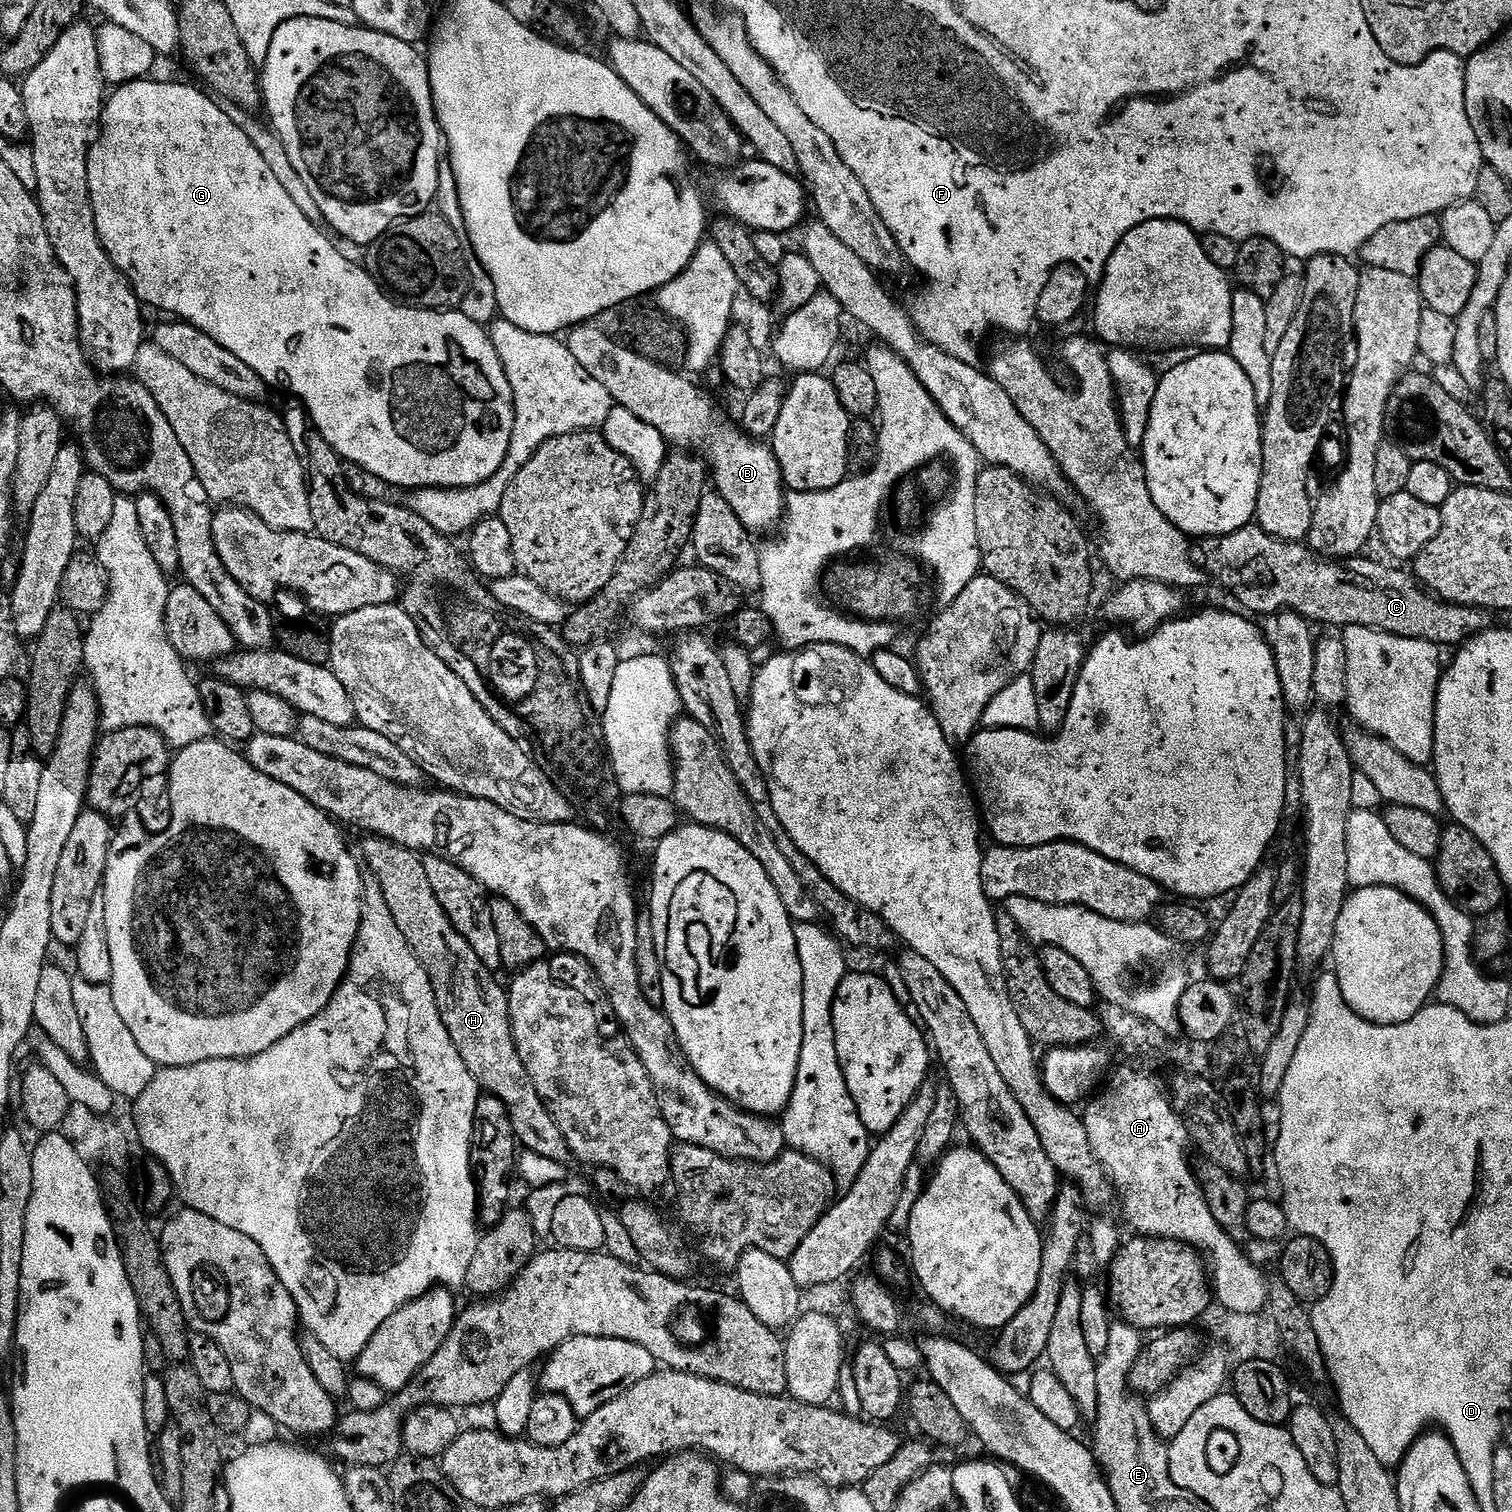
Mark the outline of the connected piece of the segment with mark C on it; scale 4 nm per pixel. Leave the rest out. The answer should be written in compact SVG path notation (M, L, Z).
M1255 523L1248 524L1242 530L1234 530L1234 534L1226 534L1225 536L1210 536L1199 541L1200 556L1198 552L1198 563L1213 581L1217 580L1224 588L1229 588L1234 595L1240 599L1240 604L1245 613L1253 614L1257 612L1260 616L1271 618L1278 612L1297 612L1309 622L1315 622L1317 625L1325 624L1331 626L1335 620L1345 620L1348 626L1362 626L1363 628L1370 628L1374 632L1385 632L1391 636L1397 637L1402 640L1426 640L1429 645L1441 646L1440 644L1453 644L1459 646L1477 636L1479 632L1485 632L1487 628L1493 627L1494 616L1491 611L1482 608L1471 608L1470 606L1462 606L1461 604L1445 604L1443 600L1429 594L1418 583L1415 575L1411 571L1403 572L1403 567L1393 566L1391 563L1379 564L1376 560L1364 560L1365 558L1352 558L1347 562L1333 562L1328 558L1321 558L1308 547L1304 542L1293 542L1291 540L1276 540L1270 534L1266 534L1266 530L1262 530Z

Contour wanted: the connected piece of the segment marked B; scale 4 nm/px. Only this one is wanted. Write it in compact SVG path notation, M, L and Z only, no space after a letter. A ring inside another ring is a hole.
M577 326L571 329L567 333L566 343L570 354L578 358L578 366L582 366L586 374L592 375L596 381L602 382L602 386L606 386L613 405L630 410L634 418L642 418L642 422L654 426L673 449L687 450L699 456L710 473L715 491L730 504L730 510L734 510L742 526L746 526L749 532L759 534L766 531L772 523L775 525L783 517L786 507L786 485L784 476L780 473L780 464L776 461L771 447L749 436L743 427L735 423L728 424L727 418L720 413L719 406L696 385L691 384L687 375L684 377L671 372L663 363L648 360L627 343L619 339L611 340L602 329L592 327L596 326Z

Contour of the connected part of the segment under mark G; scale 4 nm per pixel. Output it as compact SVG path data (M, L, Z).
M152 79L132 80L129 84L119 85L113 91L116 93L107 97L104 111L100 114L100 135L88 151L88 193L98 238L110 262L114 262L116 269L124 275L141 305L148 307L149 304L160 312L169 312L172 315L169 317L202 330L202 334L214 338L218 346L230 350L234 358L246 362L246 366L250 366L250 370L254 370L265 384L273 389L293 392L301 400L297 401L307 412L312 425L340 455L341 461L356 463L369 477L377 476L384 484L407 490L472 488L489 480L506 458L516 417L510 382L498 358L498 350L494 350L491 335L459 310L414 308L393 299L377 284L367 268L357 261L356 265L347 260L328 241L329 233L319 232L314 221L298 210L290 194L286 194L278 178L274 178L270 166L266 166L266 158L258 154L250 138L230 122L227 111L223 107L220 109L221 105L207 91L199 92L188 84L159 84Z

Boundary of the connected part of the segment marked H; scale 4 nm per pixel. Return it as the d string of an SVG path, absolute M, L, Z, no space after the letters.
M371 834L363 837L360 852L363 863L373 872L374 883L382 890L386 898L386 906L390 906L390 914L394 914L394 922L398 922L398 930L406 938L410 950L422 962L426 974L432 983L434 998L438 1002L438 1014L442 1014L442 1022L458 1050L462 1054L462 1062L466 1062L466 1070L476 1080L478 1087L487 1095L496 1096L506 1106L506 1114L510 1114L510 1126L514 1126L514 1134L521 1149L542 1154L542 1158L550 1158L565 1166L573 1163L574 1157L562 1130L558 1130L558 1122L546 1110L542 1098L538 1098L538 1090L534 1090L534 1082L530 1082L530 1074L526 1074L526 1066L522 1066L522 1058L518 1058L518 1046L514 1042L512 1023L510 1022L510 1006L505 985L495 980L493 969L488 968L474 954L474 946L454 930L446 910L434 898L434 890L426 878L426 866L421 853L411 852L406 846L398 846L393 840L384 840Z

